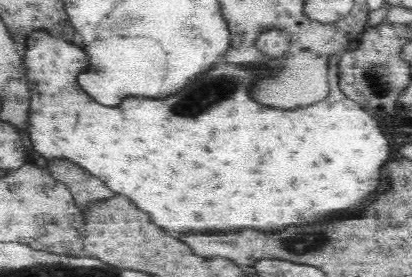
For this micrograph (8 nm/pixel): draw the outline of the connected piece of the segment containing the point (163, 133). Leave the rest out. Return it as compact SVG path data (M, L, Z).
M34 31L28 37L28 53L26 53L26 73L28 73L28 83L32 89L32 119L29 121L29 134L33 149L46 157L67 157L80 165L84 165L92 175L100 177L110 189L116 193L122 193L130 197L130 201L150 213L152 221L160 227L172 229L172 231L228 231L228 229L240 229L240 227L256 227L256 229L282 229L282 225L290 223L316 223L324 219L324 215L332 215L338 211L354 209L362 205L368 197L376 197L376 189L380 187L382 181L382 167L390 159L390 141L388 135L384 133L382 125L378 119L374 119L367 109L348 98L340 87L339 63L341 53L332 53L326 59L329 95L312 105L306 107L296 107L296 109L274 109L256 103L250 97L250 91L258 85L258 81L272 77L272 69L268 69L264 63L254 63L254 65L234 65L228 61L214 63L212 67L206 69L206 73L198 75L192 83L188 83L184 89L176 91L174 95L168 95L164 99L126 99L118 107L106 107L94 101L76 81L78 73L84 69L84 63L90 63L88 53L84 48L76 43L68 43L64 39L56 39L48 35L46 31Z

